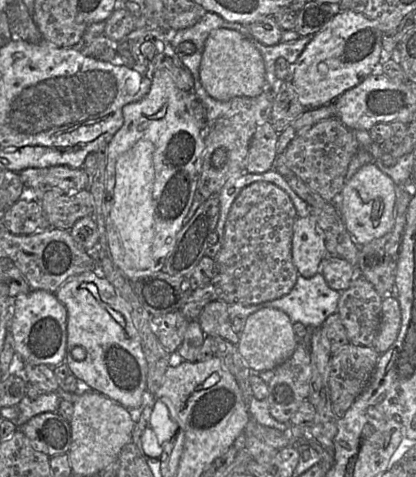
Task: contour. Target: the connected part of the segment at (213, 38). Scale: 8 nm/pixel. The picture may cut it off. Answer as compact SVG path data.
M217 28L207 37L199 74L206 92L219 101L241 96L257 97L266 89L265 67L261 53L251 38L229 28Z

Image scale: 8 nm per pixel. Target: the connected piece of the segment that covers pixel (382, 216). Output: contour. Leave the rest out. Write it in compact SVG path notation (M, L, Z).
M373 163L363 165L345 182L339 197L334 202L348 232L358 246L378 239L392 229L395 187L393 180Z

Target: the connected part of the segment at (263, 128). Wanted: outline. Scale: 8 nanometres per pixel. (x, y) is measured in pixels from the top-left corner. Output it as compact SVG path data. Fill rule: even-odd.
M270 122L258 126L249 147L247 172L260 174L272 169L278 155L278 134Z

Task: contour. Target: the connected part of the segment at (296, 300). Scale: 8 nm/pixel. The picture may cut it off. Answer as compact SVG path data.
M317 273L310 278L306 278L299 275L294 287L285 296L282 296L281 298L278 298L275 300L256 304L256 305L244 305L241 303L231 303L228 305L228 313L231 320L235 317L246 320L246 318L250 314L260 310L261 308L271 307L286 313L293 323L301 322L309 329L316 329L316 328L321 328L324 321L331 314L337 313L337 306L338 306L340 293L341 292L337 290L333 290L327 285L321 273Z

